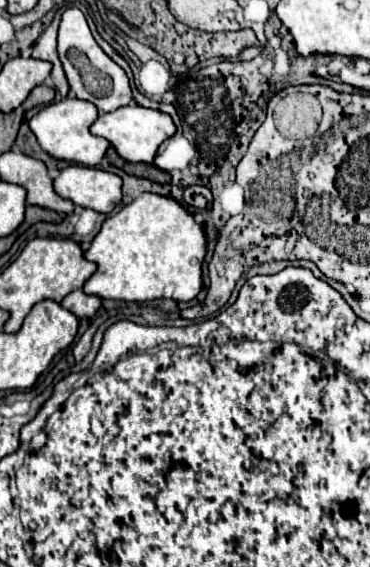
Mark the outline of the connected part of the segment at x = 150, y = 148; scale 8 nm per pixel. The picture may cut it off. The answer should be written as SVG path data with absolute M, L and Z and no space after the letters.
M130 102L128 106L122 106L118 110L114 110L114 112L108 112L108 114L102 112L96 118L96 122L90 126L90 132L96 134L96 136L106 138L124 160L152 164L158 146L166 138L174 136L176 126L174 126L174 122L172 122L172 118L168 114L162 114L162 112L150 110L150 108L142 108L136 102Z

